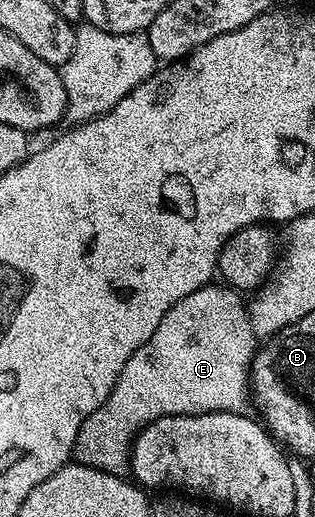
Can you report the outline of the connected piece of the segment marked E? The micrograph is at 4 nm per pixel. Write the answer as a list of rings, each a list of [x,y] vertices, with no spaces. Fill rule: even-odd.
[[[211,284],[168,308],[164,320],[156,324],[156,332],[124,364],[110,399],[84,420],[76,436],[73,461],[125,475],[131,469],[134,439],[151,422],[177,414],[245,411],[251,397],[249,369],[256,335],[242,298],[239,291],[225,284]]]

